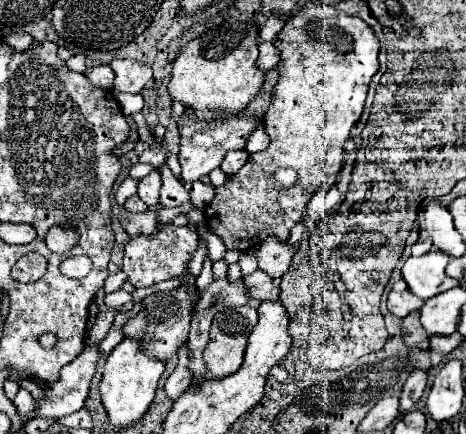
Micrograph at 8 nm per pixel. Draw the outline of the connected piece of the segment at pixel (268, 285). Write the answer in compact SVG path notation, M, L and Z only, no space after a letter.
M256 270L252 272L248 278L244 278L244 284L248 286L250 294L256 298L256 300L276 300L278 294L280 294L280 286L274 278L270 278L266 272L262 270Z

